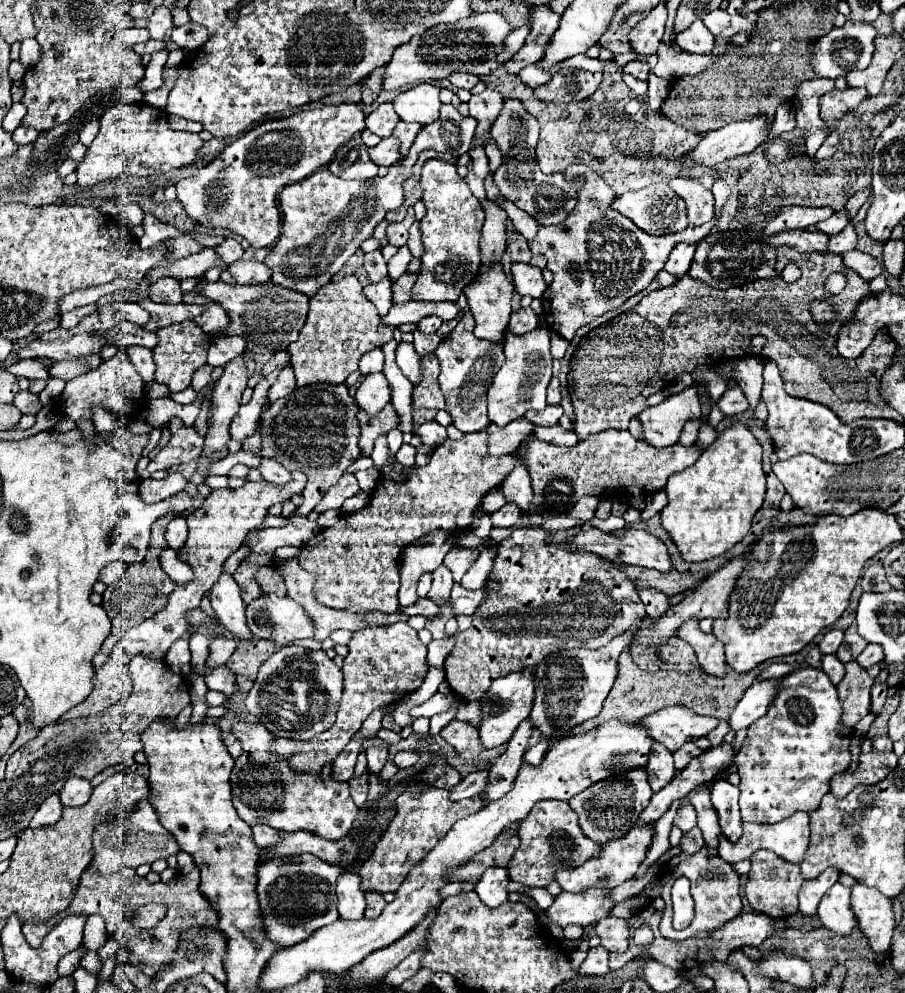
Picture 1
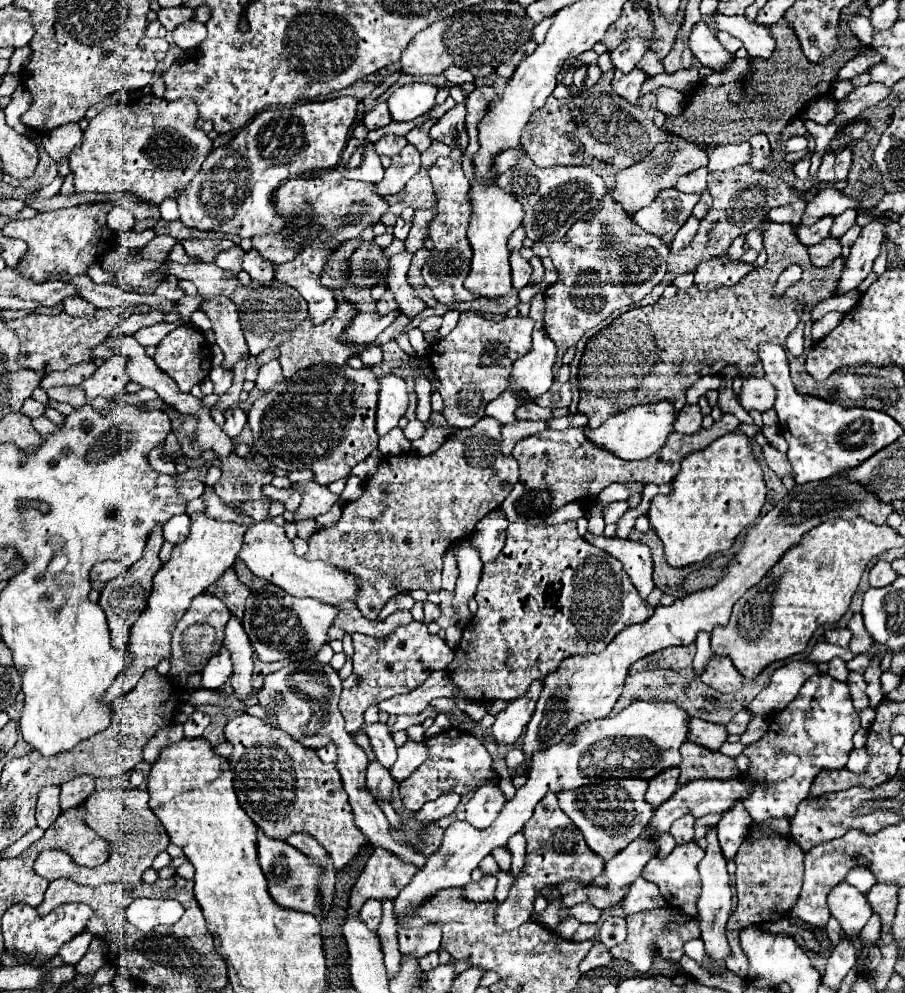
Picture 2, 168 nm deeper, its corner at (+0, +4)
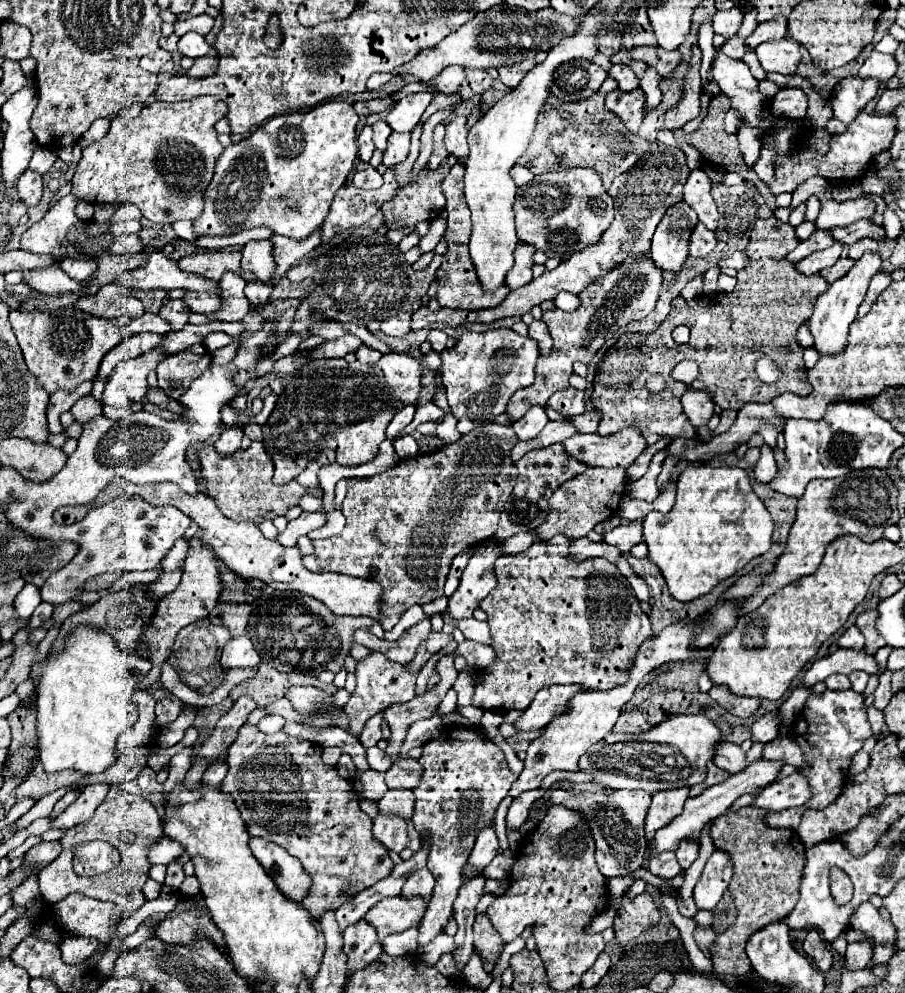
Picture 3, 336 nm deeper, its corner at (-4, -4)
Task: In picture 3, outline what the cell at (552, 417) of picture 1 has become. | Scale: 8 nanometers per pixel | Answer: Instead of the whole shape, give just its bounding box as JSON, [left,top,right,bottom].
[512,406,548,440]

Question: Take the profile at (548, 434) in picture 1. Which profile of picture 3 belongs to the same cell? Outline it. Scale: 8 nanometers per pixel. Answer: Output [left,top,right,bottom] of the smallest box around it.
[568,410,600,432]

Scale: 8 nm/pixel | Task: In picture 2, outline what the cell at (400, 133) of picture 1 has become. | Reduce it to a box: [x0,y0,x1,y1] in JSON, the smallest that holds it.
[406,118,434,152]

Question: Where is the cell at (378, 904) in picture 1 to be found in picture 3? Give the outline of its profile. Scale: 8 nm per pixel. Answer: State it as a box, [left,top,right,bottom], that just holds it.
[344,920,382,976]

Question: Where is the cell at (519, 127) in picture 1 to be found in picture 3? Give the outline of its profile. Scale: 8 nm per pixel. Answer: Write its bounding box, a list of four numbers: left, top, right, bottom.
[514,168,614,258]

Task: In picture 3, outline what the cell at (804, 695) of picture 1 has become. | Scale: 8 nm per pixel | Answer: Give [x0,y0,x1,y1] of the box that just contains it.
[764,690,872,830]

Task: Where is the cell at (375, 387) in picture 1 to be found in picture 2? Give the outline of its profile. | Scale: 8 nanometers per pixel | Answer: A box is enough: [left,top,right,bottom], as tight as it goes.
[376,374,408,436]

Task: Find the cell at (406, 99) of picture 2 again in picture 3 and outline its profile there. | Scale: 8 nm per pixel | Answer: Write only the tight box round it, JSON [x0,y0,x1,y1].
[386,92,432,132]

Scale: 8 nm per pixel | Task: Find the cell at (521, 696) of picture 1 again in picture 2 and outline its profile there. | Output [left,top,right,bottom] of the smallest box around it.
[492,680,544,744]

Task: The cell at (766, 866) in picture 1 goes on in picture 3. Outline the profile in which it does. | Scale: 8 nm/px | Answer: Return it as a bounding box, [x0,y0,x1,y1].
[710,806,804,976]

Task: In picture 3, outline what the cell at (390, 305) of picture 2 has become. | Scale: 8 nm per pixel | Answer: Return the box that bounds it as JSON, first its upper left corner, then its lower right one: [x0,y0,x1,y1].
[380,312,410,336]

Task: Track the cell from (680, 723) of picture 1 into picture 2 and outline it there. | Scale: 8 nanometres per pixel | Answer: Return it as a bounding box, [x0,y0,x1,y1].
[688,718,728,752]

